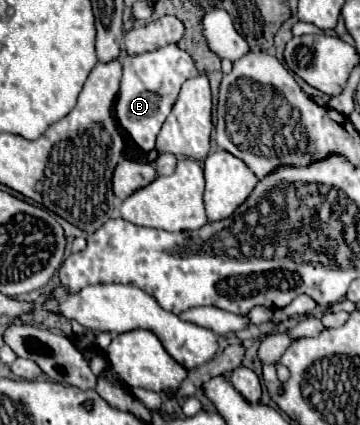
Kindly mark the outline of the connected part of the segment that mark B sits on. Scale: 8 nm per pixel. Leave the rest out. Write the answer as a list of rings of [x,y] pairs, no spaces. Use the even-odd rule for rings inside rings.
[[[175,44],[139,56],[125,56],[121,64],[123,64],[123,78],[115,102],[115,118],[141,150],[151,152],[155,148],[155,138],[161,130],[161,124],[165,122],[177,100],[181,84],[191,76],[197,76],[197,68],[191,56],[185,50],[177,48]]]

